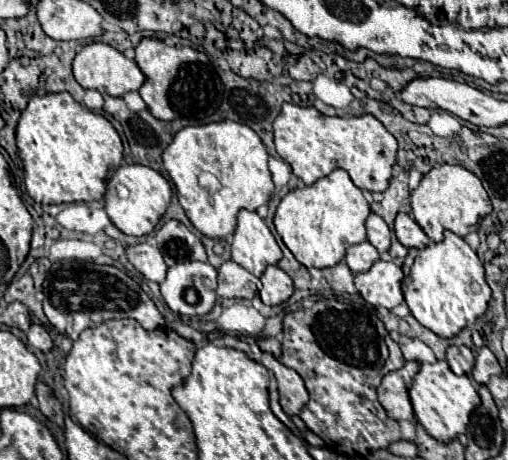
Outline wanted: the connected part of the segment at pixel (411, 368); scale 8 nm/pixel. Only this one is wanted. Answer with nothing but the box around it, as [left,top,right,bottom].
[377,362,419,420]

